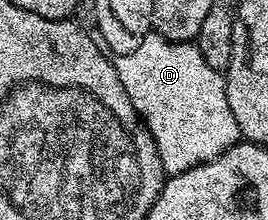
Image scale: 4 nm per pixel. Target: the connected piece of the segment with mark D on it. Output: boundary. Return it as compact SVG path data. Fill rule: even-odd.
M150 33L135 52L116 55L113 62L121 77L121 85L125 85L125 93L129 93L133 109L155 139L159 164L168 176L185 173L197 165L213 161L222 151L235 146L240 133L233 109L229 109L227 80L221 72L207 64L194 42L170 43L162 35Z

